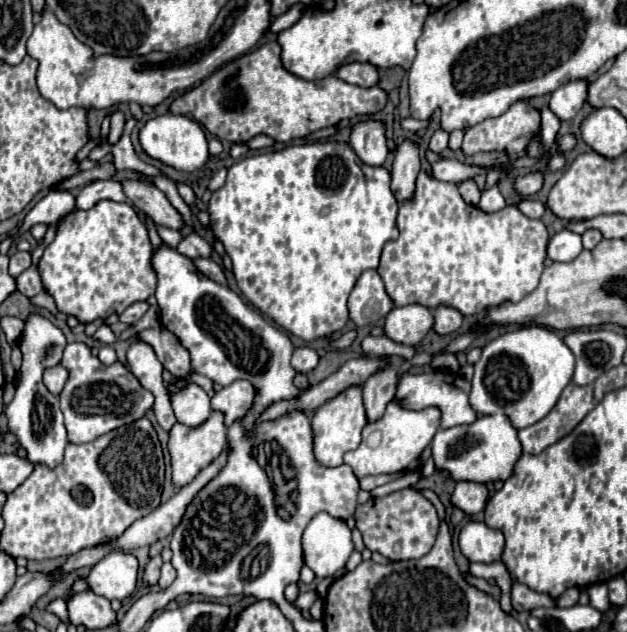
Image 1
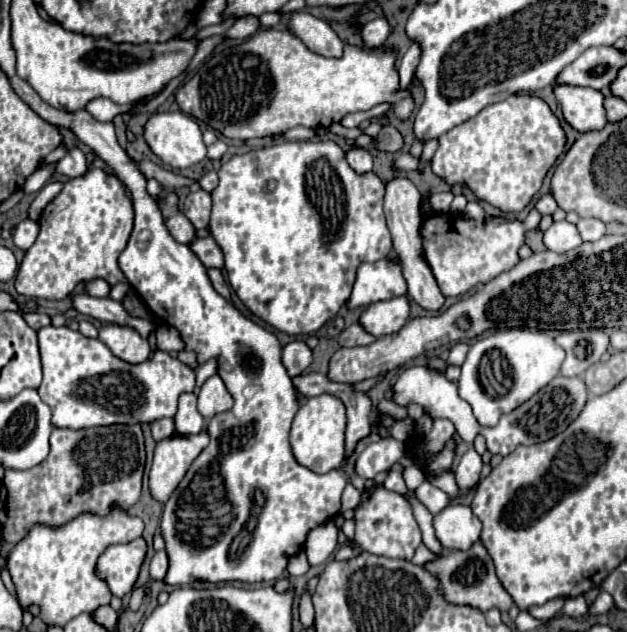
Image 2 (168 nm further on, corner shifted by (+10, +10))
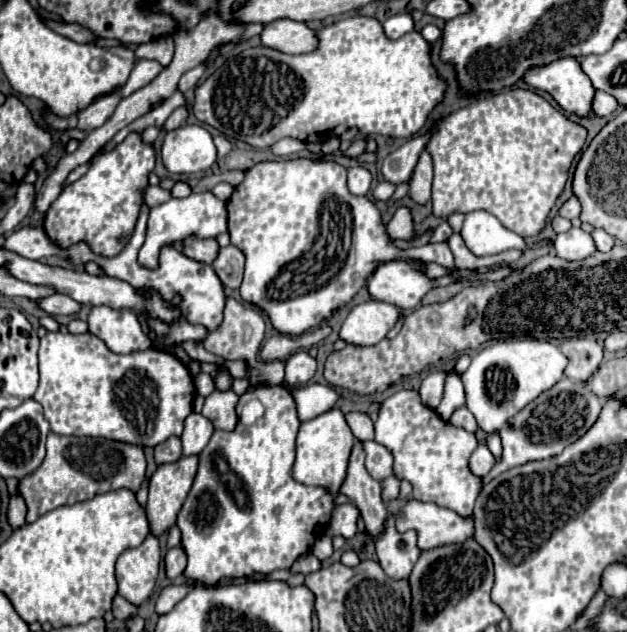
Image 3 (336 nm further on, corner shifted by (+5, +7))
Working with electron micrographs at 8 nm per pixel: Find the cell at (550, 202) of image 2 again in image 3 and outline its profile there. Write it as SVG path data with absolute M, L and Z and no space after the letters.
M571 197L571 199L567 199L563 205L561 205L561 209L559 209L559 217L567 217L567 219L573 219L573 217L579 217L579 211L581 211L581 205L579 205L579 201L577 201L577 197Z

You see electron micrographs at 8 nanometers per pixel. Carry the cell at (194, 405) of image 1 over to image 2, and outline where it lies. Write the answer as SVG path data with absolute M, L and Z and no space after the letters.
M194 394L180 396L174 422L176 422L176 434L180 434L180 436L200 434L204 430L206 422L204 422L202 414L196 410L196 396Z

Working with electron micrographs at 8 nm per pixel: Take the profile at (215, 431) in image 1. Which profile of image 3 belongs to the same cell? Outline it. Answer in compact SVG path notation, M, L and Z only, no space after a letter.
M181 455L173 463L159 465L153 473L149 481L149 501L145 509L151 533L161 535L171 525L175 525L177 513L197 473L197 463L199 455Z

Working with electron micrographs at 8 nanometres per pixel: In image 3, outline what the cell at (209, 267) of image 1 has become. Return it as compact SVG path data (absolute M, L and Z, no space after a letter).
M227 297L225 319L223 319L223 323L221 323L221 327L217 331L207 335L207 339L203 341L203 347L209 353L215 353L215 355L219 355L223 359L247 359L255 367L255 365L259 365L257 363L257 351L259 351L259 345L263 341L263 333L265 333L265 323L259 317L259 313L249 311L247 307L243 307L233 297Z

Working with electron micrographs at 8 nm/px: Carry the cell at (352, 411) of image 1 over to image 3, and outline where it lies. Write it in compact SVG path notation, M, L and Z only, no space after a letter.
M331 409L311 421L301 423L299 435L297 435L297 457L293 465L295 481L305 485L321 485L321 487L327 487L331 493L339 493L339 487L345 479L353 441L355 437L341 409Z

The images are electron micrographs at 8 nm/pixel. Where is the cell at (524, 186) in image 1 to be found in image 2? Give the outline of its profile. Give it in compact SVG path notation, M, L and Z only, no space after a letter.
M512 94L500 102L494 102L492 106L486 106L474 118L442 134L438 138L438 150L432 158L432 172L450 186L466 186L468 190L474 192L478 200L492 204L502 214L516 216L538 194L544 176L554 166L558 156L564 152L564 146L566 134L556 114L548 108L548 104L542 98L530 94Z

